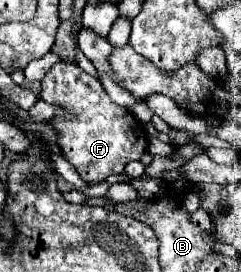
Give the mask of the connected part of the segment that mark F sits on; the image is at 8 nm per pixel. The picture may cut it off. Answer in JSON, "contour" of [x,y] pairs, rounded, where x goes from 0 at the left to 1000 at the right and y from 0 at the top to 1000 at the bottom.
{"contour":[[[228,235],[170,294],[162,353],[237,390],[212,456],[237,485],[253,566],[303,603],[344,669],[411,676],[452,640],[502,640],[527,596],[577,588],[610,555],[614,500],[585,449],[544,426],[535,404],[485,390],[444,353],[419,301],[344,265],[320,235]]]}

